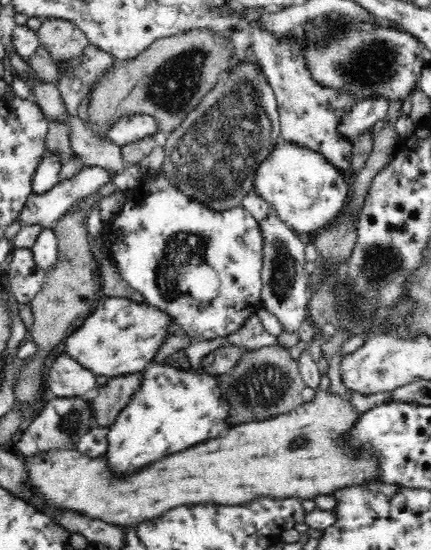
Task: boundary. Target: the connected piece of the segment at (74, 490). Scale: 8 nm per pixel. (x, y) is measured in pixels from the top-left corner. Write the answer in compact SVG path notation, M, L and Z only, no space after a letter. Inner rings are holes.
M319 390L315 398L303 402L301 406L281 413L277 416L261 419L261 422L249 422L243 426L235 426L229 430L225 438L217 438L217 442L195 446L193 450L183 450L179 454L171 454L157 462L143 466L141 470L119 474L111 468L109 458L99 455L91 458L79 450L59 450L51 447L47 452L39 452L35 456L20 455L27 472L24 486L30 492L24 501L40 513L72 512L79 517L102 521L121 528L136 527L140 523L161 516L165 511L176 506L197 503L217 503L222 505L238 505L249 502L253 496L277 494L277 498L299 496L308 499L321 494L332 494L340 488L373 482L376 477L374 458L363 454L361 458L352 456L350 452L338 446L340 438L352 427L361 414L347 398L335 395L329 390Z

